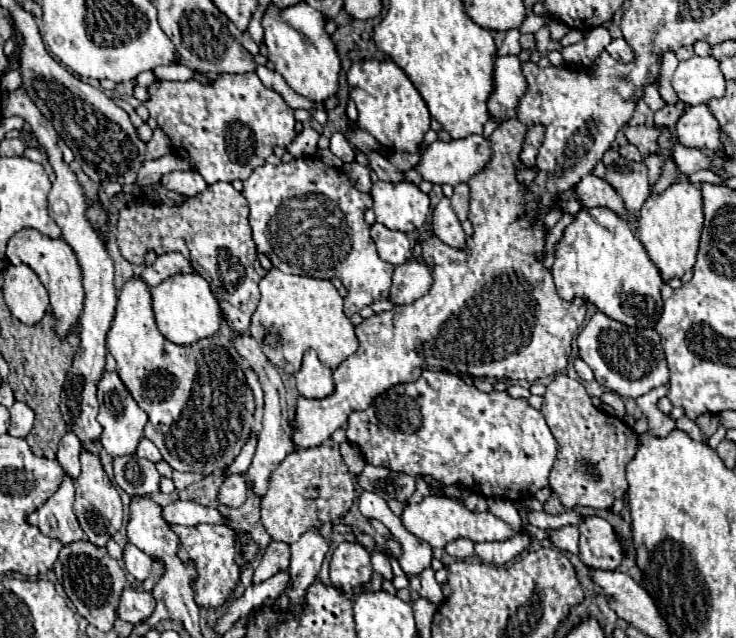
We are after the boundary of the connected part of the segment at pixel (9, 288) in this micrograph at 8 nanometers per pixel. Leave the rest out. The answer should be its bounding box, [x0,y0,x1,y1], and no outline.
[2,265,48,325]

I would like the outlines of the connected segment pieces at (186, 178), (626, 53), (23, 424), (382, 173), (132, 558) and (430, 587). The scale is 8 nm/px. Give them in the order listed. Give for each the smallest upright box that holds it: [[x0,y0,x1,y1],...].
[[160,169,208,197],[606,37,632,61],[8,401,34,437],[364,151,404,181],[124,543,152,581],[420,567,444,603]]

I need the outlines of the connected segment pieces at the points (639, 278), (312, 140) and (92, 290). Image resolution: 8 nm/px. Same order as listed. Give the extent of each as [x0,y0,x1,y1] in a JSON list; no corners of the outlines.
[[552,207,662,327],[288,125,320,157],[2,87,116,443]]

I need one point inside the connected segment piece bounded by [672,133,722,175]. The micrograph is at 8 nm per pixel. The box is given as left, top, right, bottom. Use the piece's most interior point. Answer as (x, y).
(688, 160)

